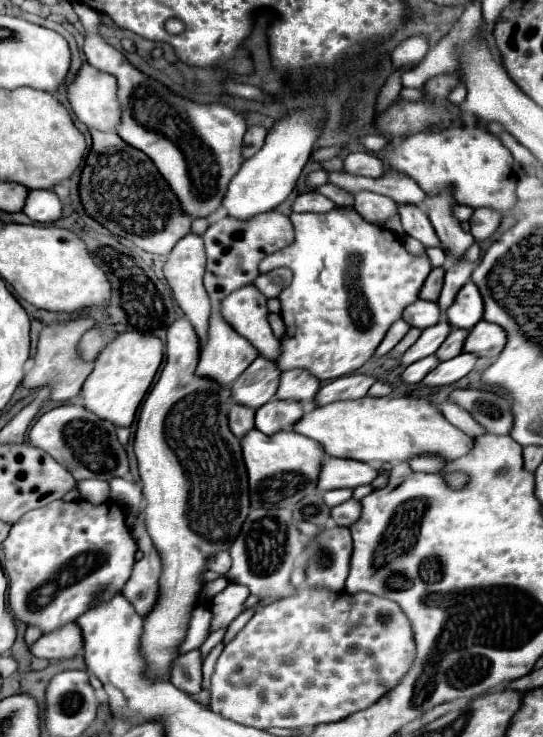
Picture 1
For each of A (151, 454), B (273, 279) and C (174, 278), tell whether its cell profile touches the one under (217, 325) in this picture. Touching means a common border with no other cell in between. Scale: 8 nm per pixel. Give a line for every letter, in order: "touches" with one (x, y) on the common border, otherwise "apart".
A: touches (204, 377)
B: apart
C: touches (208, 329)

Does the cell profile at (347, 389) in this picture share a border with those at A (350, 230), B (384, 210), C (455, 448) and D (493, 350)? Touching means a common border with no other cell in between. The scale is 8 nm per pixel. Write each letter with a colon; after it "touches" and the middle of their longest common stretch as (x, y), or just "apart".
A: touches (340, 376)
B: apart
C: touches (341, 400)
D: apart

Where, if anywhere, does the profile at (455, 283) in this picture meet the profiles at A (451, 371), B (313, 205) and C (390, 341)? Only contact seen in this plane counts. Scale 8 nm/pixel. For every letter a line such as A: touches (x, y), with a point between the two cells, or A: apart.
A: apart
B: apart
C: apart

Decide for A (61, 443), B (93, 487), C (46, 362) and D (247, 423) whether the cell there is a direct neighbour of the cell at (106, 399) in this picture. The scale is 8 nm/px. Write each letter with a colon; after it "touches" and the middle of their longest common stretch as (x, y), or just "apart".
A: touches (96, 414)
B: apart
C: touches (86, 379)
D: apart

